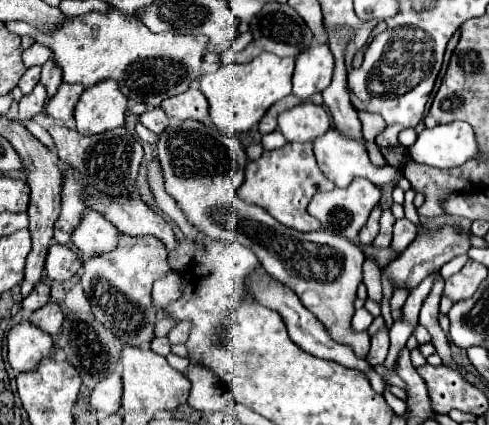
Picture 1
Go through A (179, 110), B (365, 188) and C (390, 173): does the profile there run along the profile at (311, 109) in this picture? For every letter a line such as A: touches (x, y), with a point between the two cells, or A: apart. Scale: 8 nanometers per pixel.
A: apart
B: apart
C: touches (320, 135)

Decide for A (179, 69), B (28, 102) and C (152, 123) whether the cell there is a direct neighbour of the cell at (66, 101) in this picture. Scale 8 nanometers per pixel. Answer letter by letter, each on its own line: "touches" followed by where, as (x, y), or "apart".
A: touches (74, 83)
B: touches (45, 104)
C: apart

